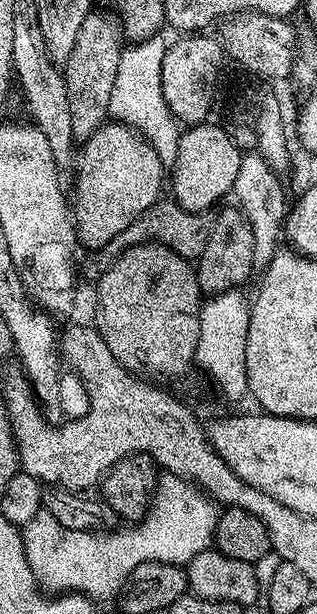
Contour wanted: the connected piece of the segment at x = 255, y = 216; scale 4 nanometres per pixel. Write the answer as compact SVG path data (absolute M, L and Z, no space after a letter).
M259 151L251 152L245 152L241 156L238 179L234 179L231 196L236 197L235 204L244 212L244 218L254 231L254 263L257 267L266 267L281 248L282 230L290 208L290 197L284 194L284 185L276 174L279 172L270 164L268 158Z

